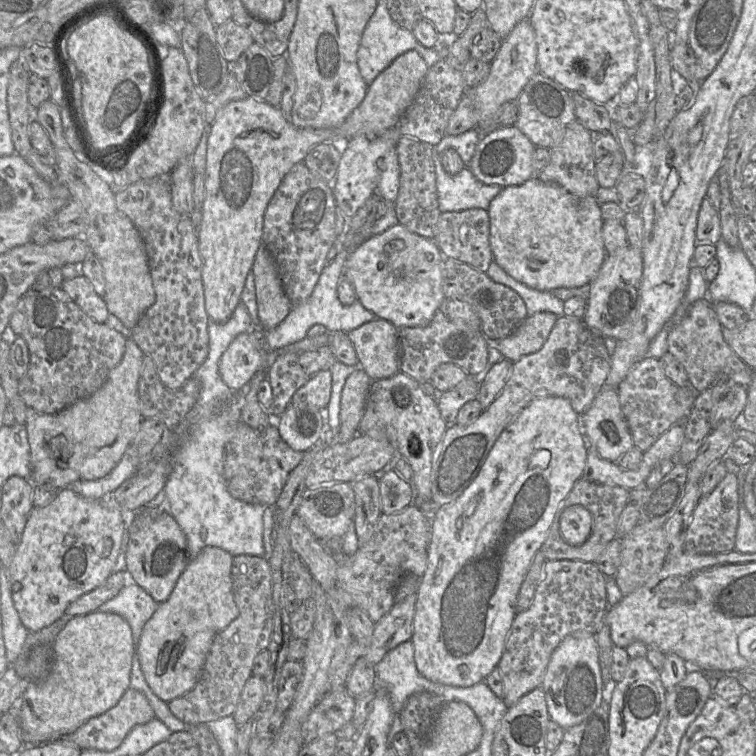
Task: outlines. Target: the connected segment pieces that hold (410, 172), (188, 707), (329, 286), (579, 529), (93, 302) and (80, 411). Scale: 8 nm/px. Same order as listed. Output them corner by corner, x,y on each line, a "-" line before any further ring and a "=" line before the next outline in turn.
401,136
397,141
396,151
400,163
400,186
394,203
398,223
419,236
434,240
441,211
436,187
433,146
416,138
=
242,554
233,556
231,575
232,592
239,609
239,615
214,637
202,672
193,689
167,703
171,713
182,721
186,725
186,728
187,726
205,724
224,717
233,716
244,685
252,676
254,659
260,652
267,650
271,640
274,622
274,603
272,599
272,580
269,561
265,557
254,555
=
339,253
327,263
310,297
300,305
293,306
287,317
276,327
267,331
266,346
269,351
277,351
307,337
308,330
315,324
324,325
328,331
349,332
361,325
377,319
377,315
367,310
360,301
345,306
339,299
337,287
344,276
345,253
=
570,506
560,515
559,529
565,542
572,546
579,546
591,533
592,516
583,506
=
78,274
72,279
64,279
62,289
94,321
105,323
109,311
103,297
99,296
90,281
=
129,337
122,360
94,394
55,414
40,414
27,407
25,426
30,446
30,481
33,484
70,487
74,481
100,479
113,470
128,451
143,421
138,383
144,355

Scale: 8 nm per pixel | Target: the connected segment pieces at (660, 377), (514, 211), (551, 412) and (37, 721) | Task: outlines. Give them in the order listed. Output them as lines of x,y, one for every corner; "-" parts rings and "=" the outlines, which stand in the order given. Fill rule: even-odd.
644,357
633,364
617,386
616,392
621,411
628,425
633,445
639,450
645,452
672,425
680,423
680,406
675,399
677,387
665,376
659,359
652,357
=
535,175
520,185
502,188
499,194
491,201
487,212
490,219
490,247
495,261
507,274
515,280
530,288
540,291
551,291
559,287
574,288
589,285
596,277
605,257
606,250
602,237
604,219
601,213
601,204
596,197
577,197
556,183
547,183
538,179
=
545,396
532,400
524,407
512,422
501,432
485,462
471,484
451,503
436,508
430,514
431,538
428,545
427,567
417,589
417,601
413,619
411,641
414,646
414,660
417,670
428,680
454,686
471,687
482,681
497,668
502,657
507,635
516,616
518,593
534,555
541,549
554,520
559,504
572,490
576,481
583,476
588,443
582,435
579,415
574,412
570,402
563,397
-
461,667
467,667
468,673
462,675
=
93,611
71,617
51,647
51,665
42,679
25,681
15,713
23,731
25,745
44,744
76,731
89,719
114,707
130,685
134,644
127,620
112,612

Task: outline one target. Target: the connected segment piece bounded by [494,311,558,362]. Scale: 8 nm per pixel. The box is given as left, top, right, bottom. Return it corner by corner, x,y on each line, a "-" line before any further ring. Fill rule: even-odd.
544,311
527,316
506,337
494,342
503,358
515,362
521,357
538,351
546,341
558,316

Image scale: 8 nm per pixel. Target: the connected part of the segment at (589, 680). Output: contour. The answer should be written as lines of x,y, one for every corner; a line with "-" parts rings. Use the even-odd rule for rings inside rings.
577,632
564,638
551,655
541,688
545,693
549,718
564,730
587,719
607,697
595,635

